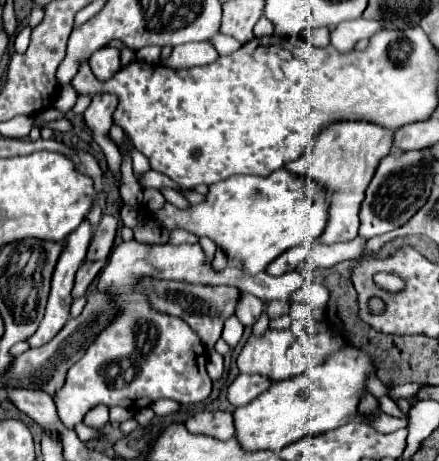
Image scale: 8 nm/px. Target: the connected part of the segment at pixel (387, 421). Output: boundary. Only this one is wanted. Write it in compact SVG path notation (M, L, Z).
M380 414L378 420L372 420L372 422L370 422L370 426L376 428L378 432L382 432L382 434L392 434L392 432L404 428L404 426L406 426L406 420L392 418L392 416L388 416L388 414Z

